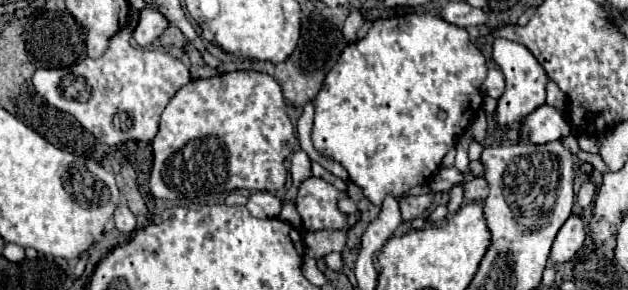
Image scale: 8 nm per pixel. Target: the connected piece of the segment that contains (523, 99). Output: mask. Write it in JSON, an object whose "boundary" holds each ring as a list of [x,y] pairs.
{"boundary":[[[497,38],[493,42],[493,60],[503,70],[505,84],[507,84],[503,96],[497,100],[497,110],[493,114],[493,120],[499,126],[507,126],[513,130],[521,124],[521,120],[525,116],[529,116],[533,110],[537,110],[539,106],[545,104],[545,84],[549,78],[543,72],[543,66],[535,60],[535,56],[523,44],[517,44],[511,40]]]}

